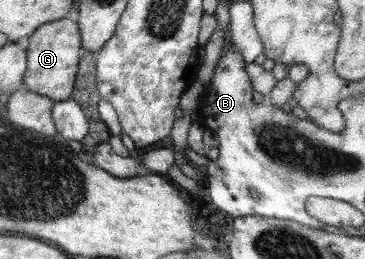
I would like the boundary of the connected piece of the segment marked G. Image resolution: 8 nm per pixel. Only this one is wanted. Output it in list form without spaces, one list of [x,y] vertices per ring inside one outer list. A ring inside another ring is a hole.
[[[61,19],[40,26],[29,37],[26,50],[27,69],[23,73],[22,87],[54,102],[67,100],[73,93],[74,82],[78,75],[77,59],[81,47],[82,39],[79,39],[79,29],[73,20]]]

